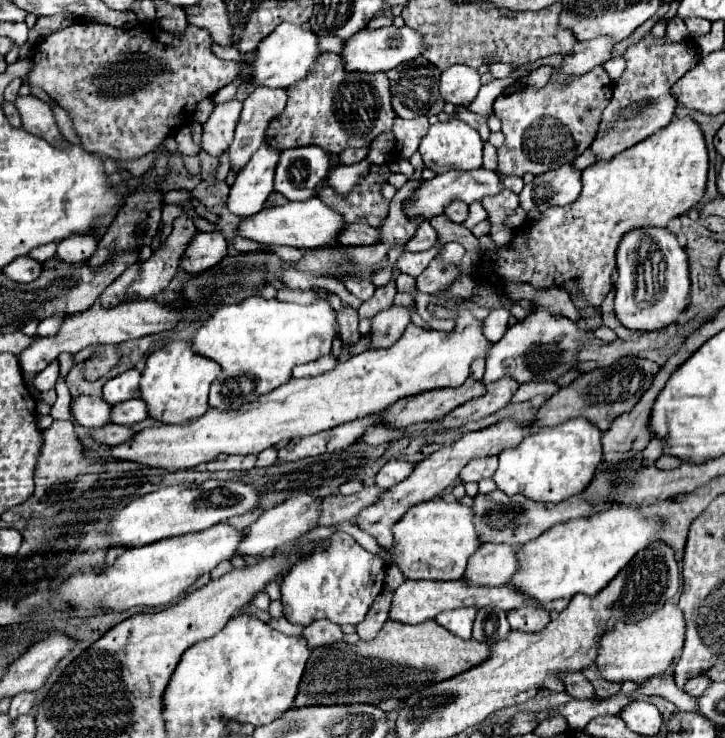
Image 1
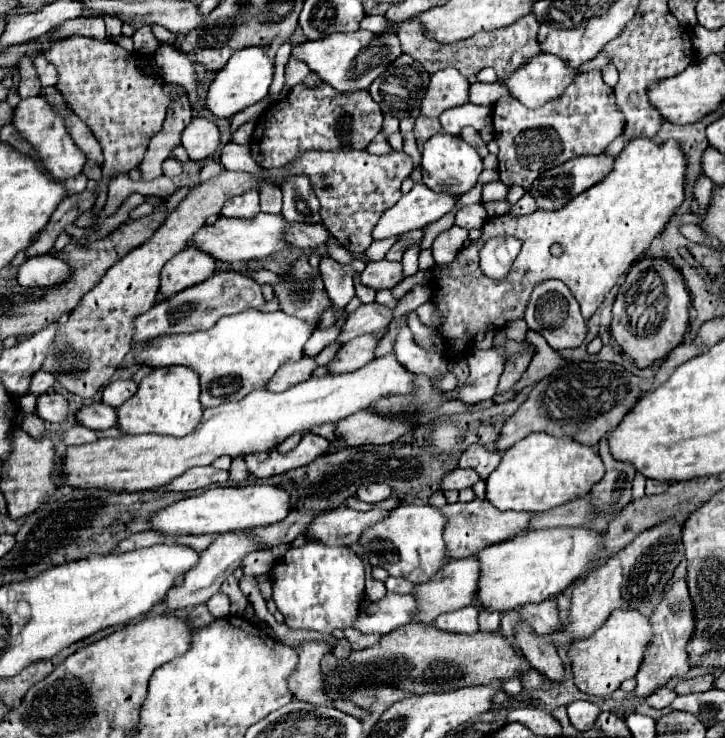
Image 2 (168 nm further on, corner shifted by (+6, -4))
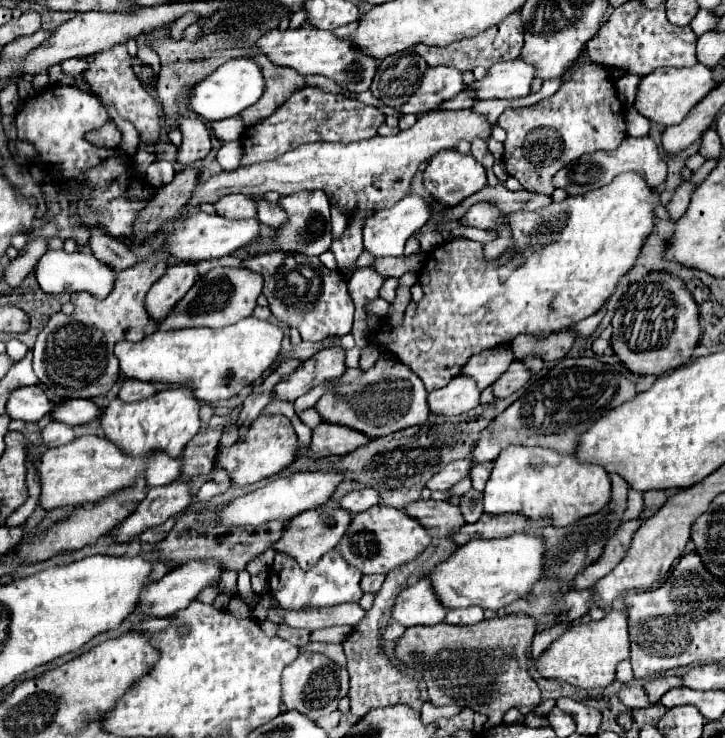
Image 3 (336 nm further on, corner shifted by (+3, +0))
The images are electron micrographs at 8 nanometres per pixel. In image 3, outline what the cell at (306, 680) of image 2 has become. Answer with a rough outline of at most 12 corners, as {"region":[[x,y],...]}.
{"region":[[300,652],[282,672],[282,704],[310,720],[348,694],[348,672]]}

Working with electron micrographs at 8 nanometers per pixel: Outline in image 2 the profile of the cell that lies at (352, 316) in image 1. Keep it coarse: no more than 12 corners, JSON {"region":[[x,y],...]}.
{"region":[[321,258],[325,292],[337,310],[355,296],[353,272],[343,268],[333,258]]}

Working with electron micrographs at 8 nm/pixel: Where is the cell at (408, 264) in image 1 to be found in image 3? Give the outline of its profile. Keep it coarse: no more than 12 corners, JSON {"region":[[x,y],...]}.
{"region":[[372,268],[348,278],[348,292],[356,312],[378,298],[386,278]]}

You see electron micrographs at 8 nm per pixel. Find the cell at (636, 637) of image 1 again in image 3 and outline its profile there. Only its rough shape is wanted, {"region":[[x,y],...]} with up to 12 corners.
{"region":[[628,620],[568,628],[534,662],[544,678],[606,688],[630,658]]}

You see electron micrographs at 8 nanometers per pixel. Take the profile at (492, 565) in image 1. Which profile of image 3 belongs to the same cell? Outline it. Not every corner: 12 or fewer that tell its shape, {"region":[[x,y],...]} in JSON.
{"region":[[422,578],[398,594],[402,626],[444,622],[446,608]]}

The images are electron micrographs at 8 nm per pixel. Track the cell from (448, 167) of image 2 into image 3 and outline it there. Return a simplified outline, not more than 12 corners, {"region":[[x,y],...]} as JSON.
{"region":[[438,152],[424,170],[426,192],[444,208],[486,186],[468,154]]}

